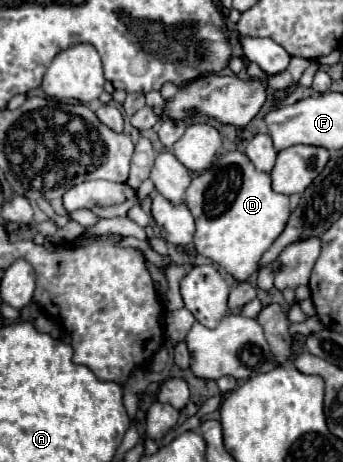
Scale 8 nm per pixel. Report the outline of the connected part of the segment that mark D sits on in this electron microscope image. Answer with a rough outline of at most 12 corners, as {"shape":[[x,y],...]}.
{"shape":[[239,151],[195,175],[197,253],[237,281],[289,219]]}

